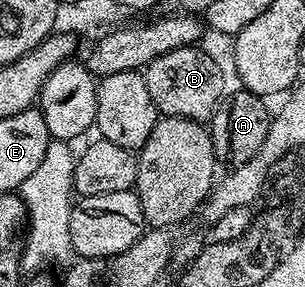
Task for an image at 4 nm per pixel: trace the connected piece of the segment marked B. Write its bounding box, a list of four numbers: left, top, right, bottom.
[142,45,224,123]

